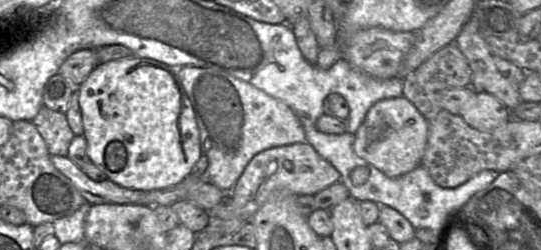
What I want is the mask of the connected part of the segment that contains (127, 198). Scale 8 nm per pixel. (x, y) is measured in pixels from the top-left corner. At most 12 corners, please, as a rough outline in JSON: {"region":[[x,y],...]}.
{"region":[[51,155],[88,204],[138,204],[146,191],[95,182],[67,156]]}

